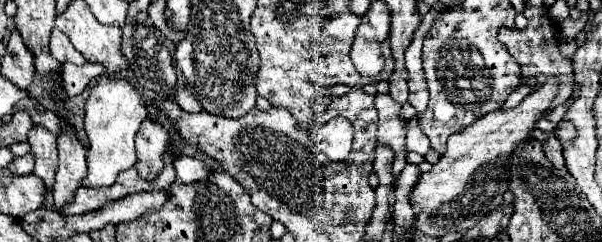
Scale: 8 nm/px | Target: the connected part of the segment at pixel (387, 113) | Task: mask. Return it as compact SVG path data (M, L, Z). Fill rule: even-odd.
M377 95L375 105L379 111L379 127L377 127L377 143L387 145L391 151L405 149L405 125L401 119L401 105L395 103L389 95Z

